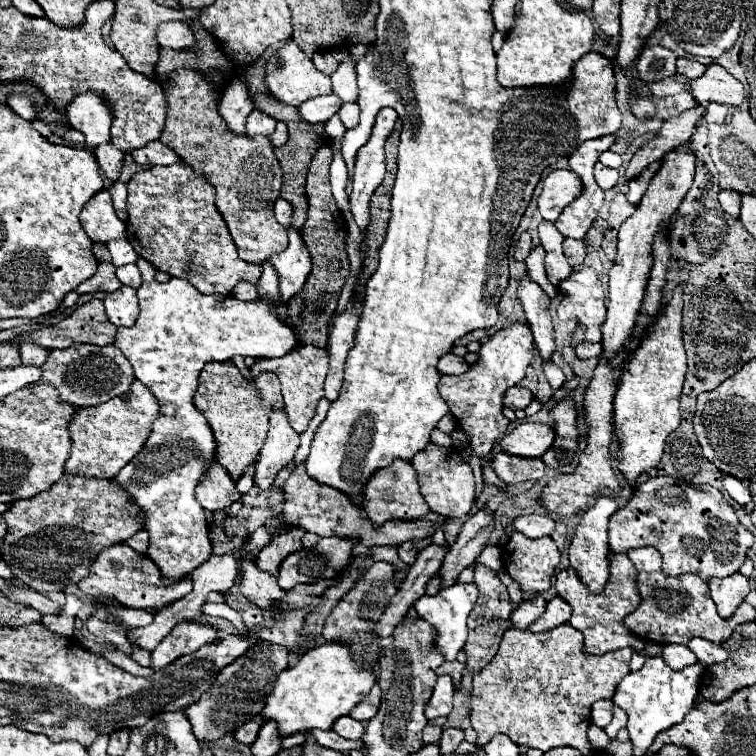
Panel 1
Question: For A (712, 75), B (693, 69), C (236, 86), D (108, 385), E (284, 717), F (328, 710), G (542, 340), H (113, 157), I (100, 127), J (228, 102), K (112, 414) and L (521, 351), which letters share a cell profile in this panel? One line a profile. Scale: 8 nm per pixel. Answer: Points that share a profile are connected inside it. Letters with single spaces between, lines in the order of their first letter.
A
B
C J
D
E F
G
H
I
K
L

